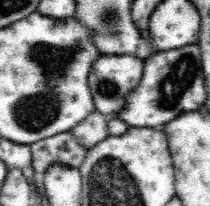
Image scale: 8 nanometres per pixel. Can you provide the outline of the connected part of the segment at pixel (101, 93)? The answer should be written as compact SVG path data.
M104 54L89 74L89 85L93 94L95 110L102 112L108 119L115 118L125 110L129 96L137 89L143 78L144 60L137 55Z

